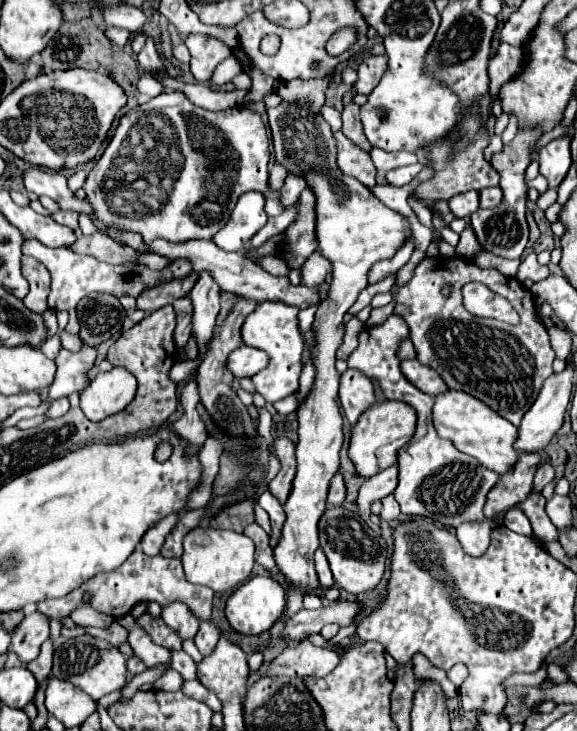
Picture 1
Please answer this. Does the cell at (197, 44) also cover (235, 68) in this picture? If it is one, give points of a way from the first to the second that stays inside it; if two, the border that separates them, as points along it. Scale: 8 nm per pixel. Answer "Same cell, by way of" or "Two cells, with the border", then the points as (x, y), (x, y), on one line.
Two cells, with the border (212, 80), (214, 70), (219, 66), (219, 63), (222, 63), (227, 57), (230, 57), (232, 54)

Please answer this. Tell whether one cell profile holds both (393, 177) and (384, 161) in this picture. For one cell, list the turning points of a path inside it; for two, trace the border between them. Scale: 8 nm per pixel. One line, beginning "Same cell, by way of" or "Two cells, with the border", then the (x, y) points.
Two cells, with the border (388, 184), (388, 181), (386, 180), (385, 176), (390, 170), (403, 166), (415, 165), (419, 162), (425, 167)

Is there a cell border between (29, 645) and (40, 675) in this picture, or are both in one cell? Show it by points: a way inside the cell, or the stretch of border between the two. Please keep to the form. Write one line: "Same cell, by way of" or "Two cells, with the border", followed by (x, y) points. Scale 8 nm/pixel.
Two cells, with the border (25, 665), (29, 664), (31, 661), (33, 661), (33, 659), (36, 659), (39, 656), (41, 645), (45, 641), (49, 640)

